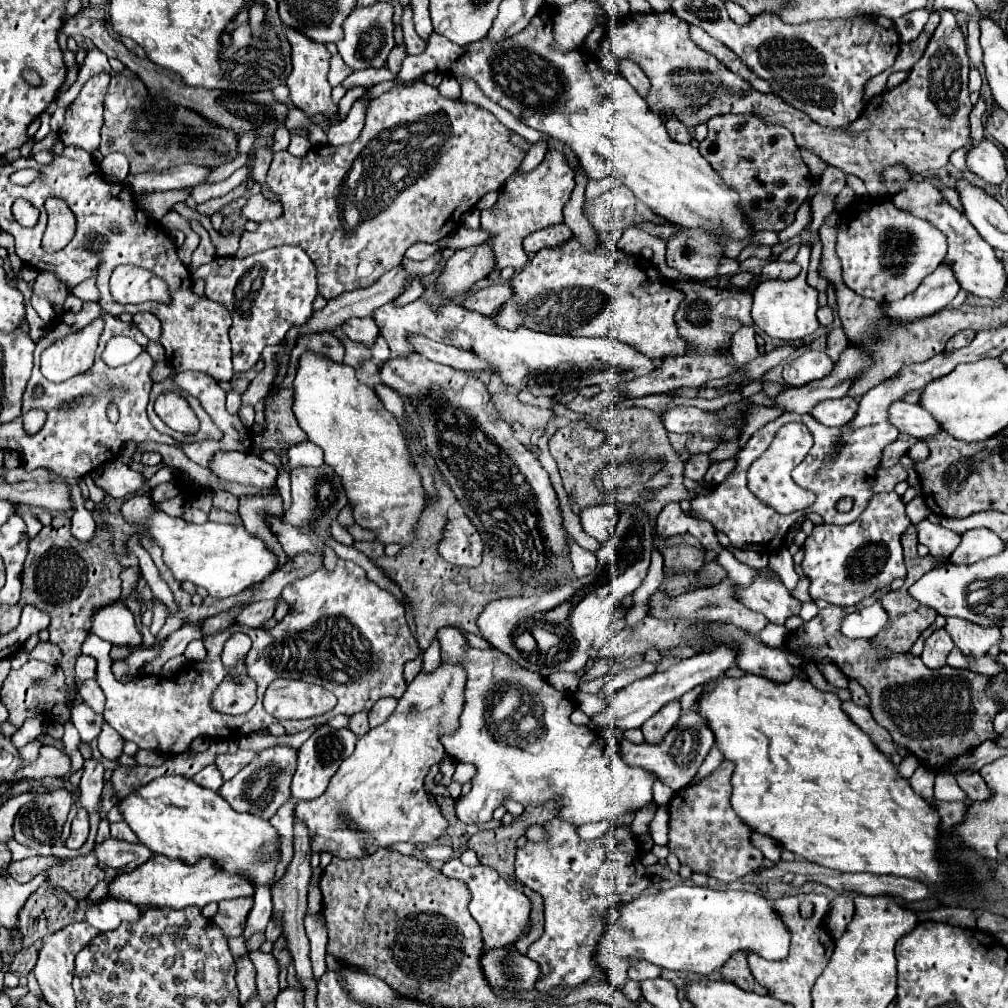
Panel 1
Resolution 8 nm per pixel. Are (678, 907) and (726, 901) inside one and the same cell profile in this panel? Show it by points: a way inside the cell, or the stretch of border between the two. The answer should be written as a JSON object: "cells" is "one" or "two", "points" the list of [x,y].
{"cells":"one","points":[[702,907]]}

